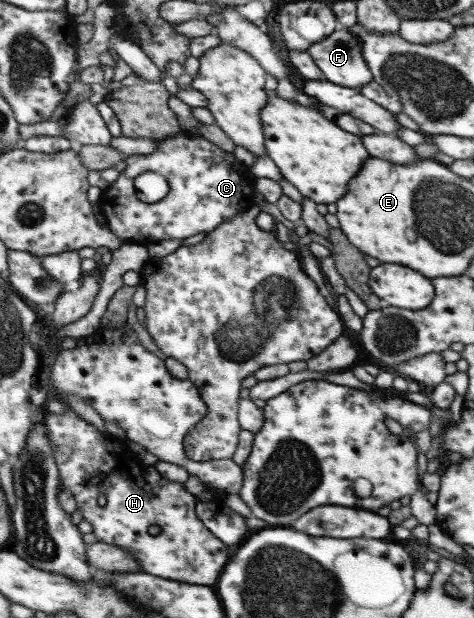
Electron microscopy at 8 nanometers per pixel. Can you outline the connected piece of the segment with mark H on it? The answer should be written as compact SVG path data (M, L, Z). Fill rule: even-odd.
M71 408L64 413L50 413L42 419L53 448L59 488L72 494L76 501L75 510L82 511L82 520L92 525L92 533L96 535L98 541L126 549L138 561L142 572L188 584L210 586L216 582L220 570L228 560L228 546L204 528L195 515L196 497L186 491L182 483L169 482L164 478L160 478L157 483L146 483L142 472L144 462L139 460L138 455L134 457L134 452L120 443L116 437L106 431L101 433L78 417ZM100 492L106 494L103 506L96 505L96 497ZM148 526L158 526L158 534L150 535Z

